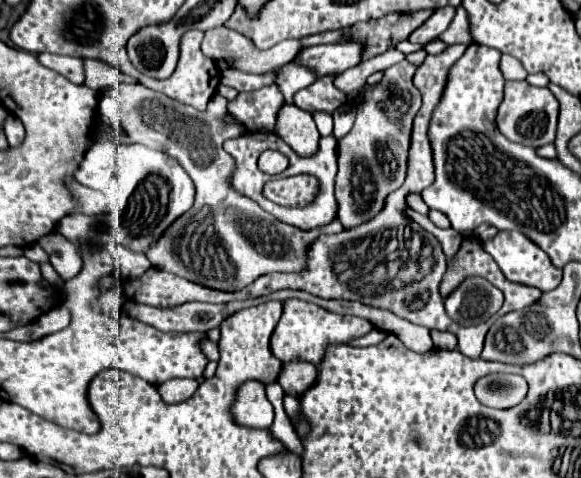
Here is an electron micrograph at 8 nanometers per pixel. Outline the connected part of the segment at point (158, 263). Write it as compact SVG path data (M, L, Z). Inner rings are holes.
M40 54L38 62L66 76L74 84L84 84L86 70L86 86L94 90L100 86L116 84L116 100L122 108L120 128L125 134L117 137L116 142L132 142L154 148L158 152L166 152L170 158L178 160L178 164L182 164L186 174L192 178L196 186L194 206L164 232L164 236L156 242L156 246L150 248L150 252L146 252L146 258L154 268L172 272L190 282L222 292L238 292L252 284L258 276L270 272L296 274L306 270L308 250L312 244L310 234L304 234L304 230L276 220L254 200L242 196L240 192L234 192L230 184L234 174L234 158L224 150L222 144L228 138L248 134L248 130L236 118L234 122L226 120L226 116L230 116L226 98L210 98L208 110L198 112L192 106L180 104L166 94L154 92L142 84L122 84L136 80L106 62L82 62L80 58L58 54Z

